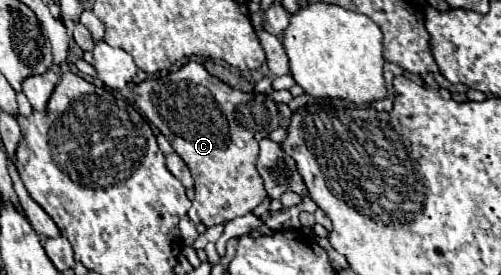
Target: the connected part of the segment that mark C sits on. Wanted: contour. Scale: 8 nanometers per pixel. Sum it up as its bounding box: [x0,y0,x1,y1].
[134,62,280,226]

